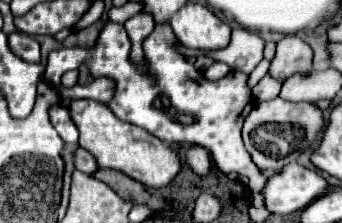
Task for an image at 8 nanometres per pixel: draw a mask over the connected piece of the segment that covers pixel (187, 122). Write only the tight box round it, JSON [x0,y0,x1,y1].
[43,20,268,204]

